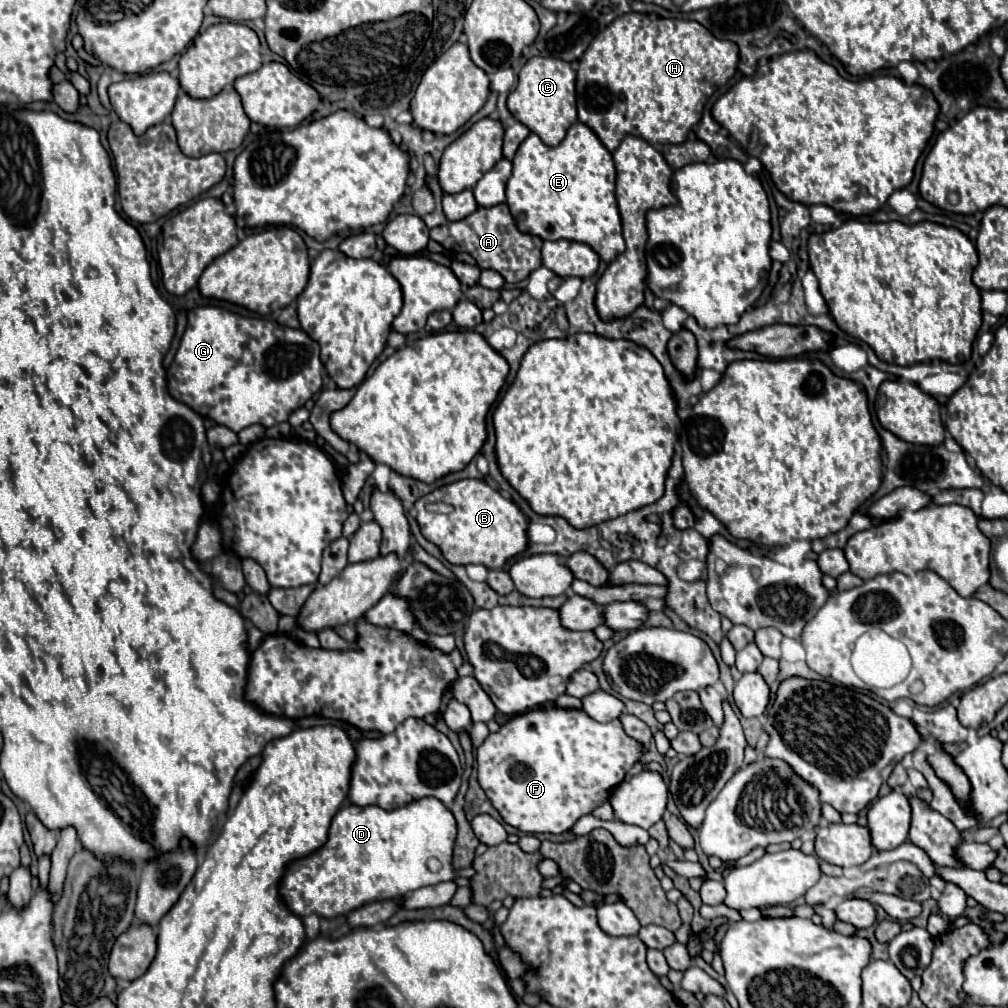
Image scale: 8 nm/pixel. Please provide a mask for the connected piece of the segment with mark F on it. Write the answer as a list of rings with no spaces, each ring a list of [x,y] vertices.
[[[543,707],[515,715],[497,733],[491,733],[483,741],[477,749],[477,777],[505,823],[523,833],[565,833],[579,817],[591,813],[609,797],[611,789],[621,783],[625,773],[641,759],[641,755],[639,743],[623,731],[619,719],[599,723],[577,709]]]

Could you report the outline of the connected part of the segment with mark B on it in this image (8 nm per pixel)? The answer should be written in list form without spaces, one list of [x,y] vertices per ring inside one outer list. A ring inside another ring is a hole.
[[[461,479],[461,481],[455,481],[455,483],[443,485],[443,487],[431,491],[429,495],[419,497],[415,501],[415,511],[417,511],[417,523],[421,527],[423,537],[427,541],[435,543],[441,549],[443,557],[451,565],[481,563],[487,569],[499,569],[511,557],[515,557],[515,555],[519,555],[519,553],[523,553],[527,549],[527,519],[525,519],[525,515],[519,511],[519,507],[511,499],[501,497],[501,493],[491,489],[481,479]],[[427,503],[437,503],[439,509],[435,513],[427,511],[425,509]]]

